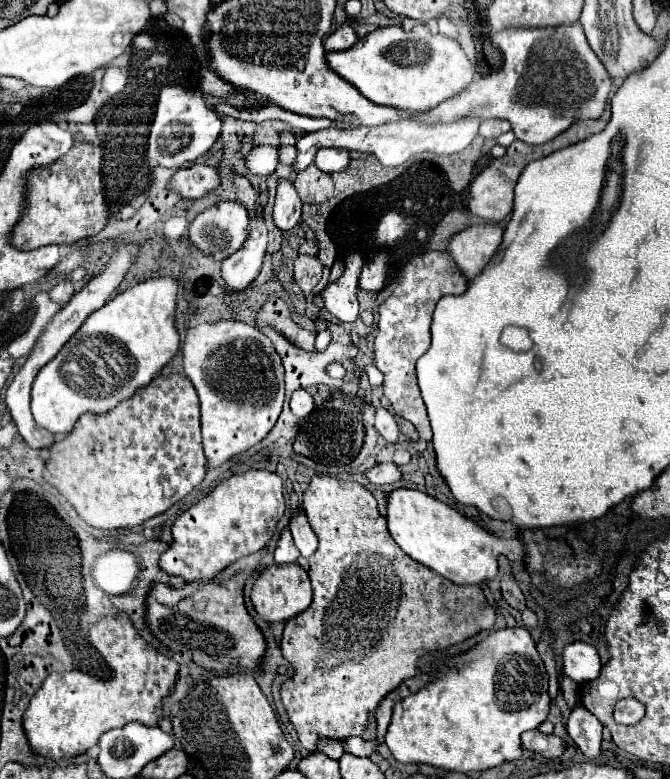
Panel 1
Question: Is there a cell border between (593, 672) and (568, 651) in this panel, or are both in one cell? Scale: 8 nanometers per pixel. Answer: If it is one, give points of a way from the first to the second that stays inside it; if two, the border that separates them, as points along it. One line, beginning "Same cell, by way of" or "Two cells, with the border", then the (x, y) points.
Same cell, by way of (580, 660)

